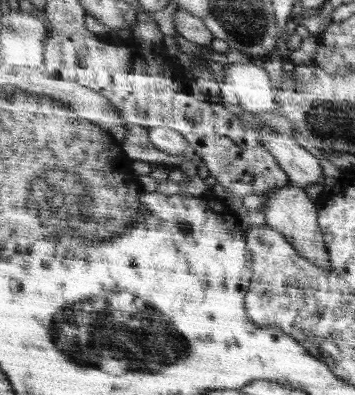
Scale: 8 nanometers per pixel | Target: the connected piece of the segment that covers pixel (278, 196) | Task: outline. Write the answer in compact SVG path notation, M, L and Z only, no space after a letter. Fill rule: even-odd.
M291 183L288 187L275 191L267 198L263 211L271 227L277 228L281 233L296 245L297 249L325 271L333 270L332 255L329 253L328 243L325 242L325 232L320 224L321 203L311 199L304 188Z

